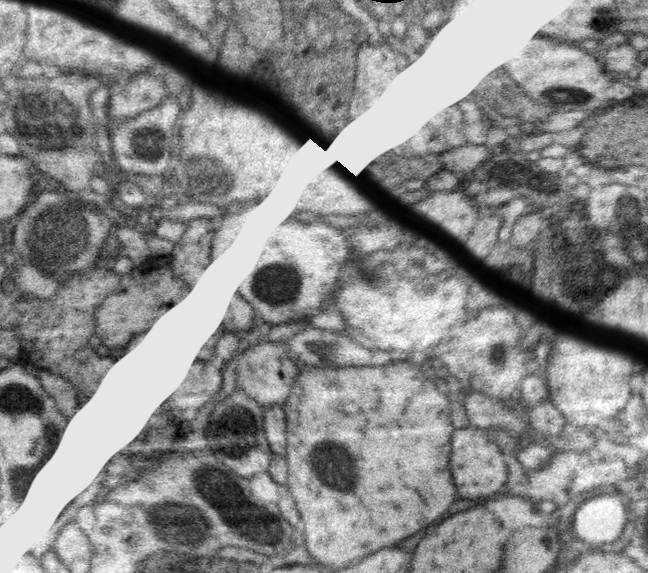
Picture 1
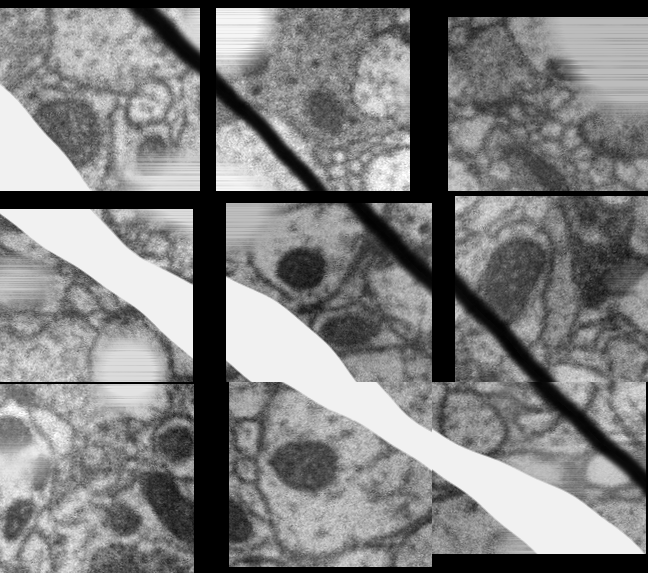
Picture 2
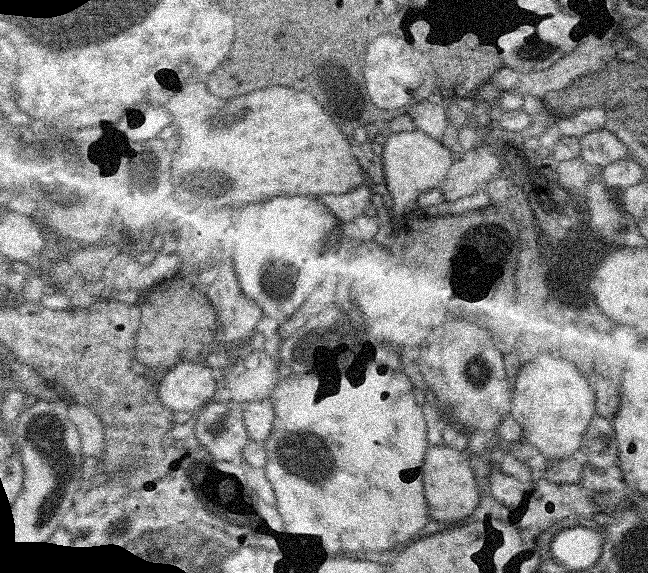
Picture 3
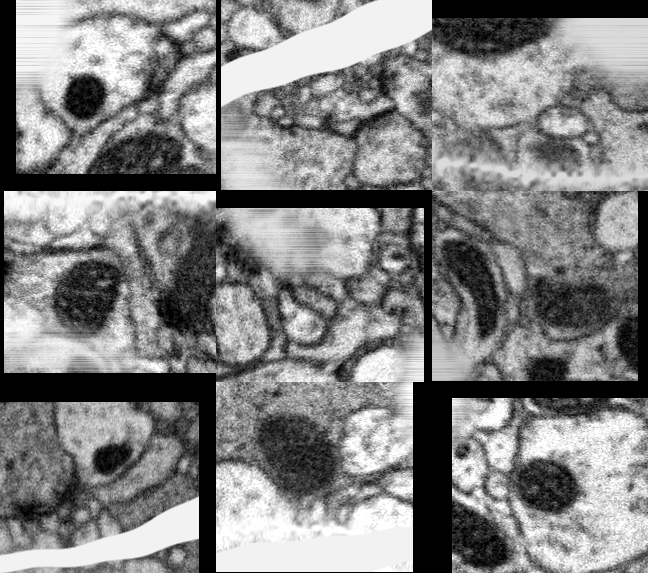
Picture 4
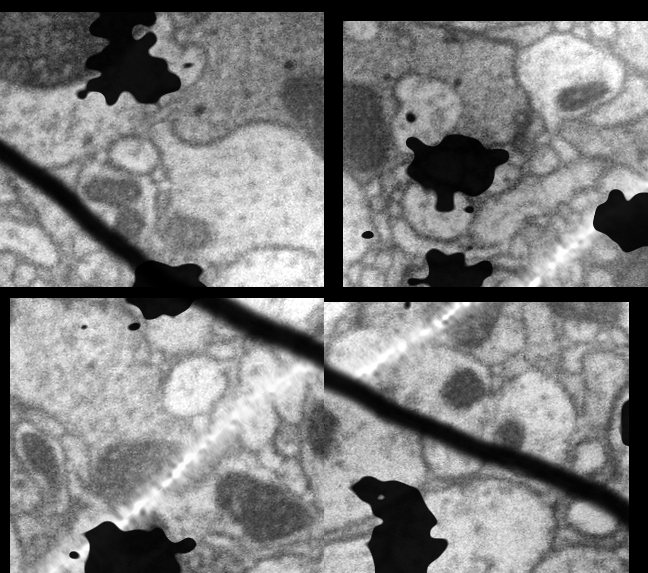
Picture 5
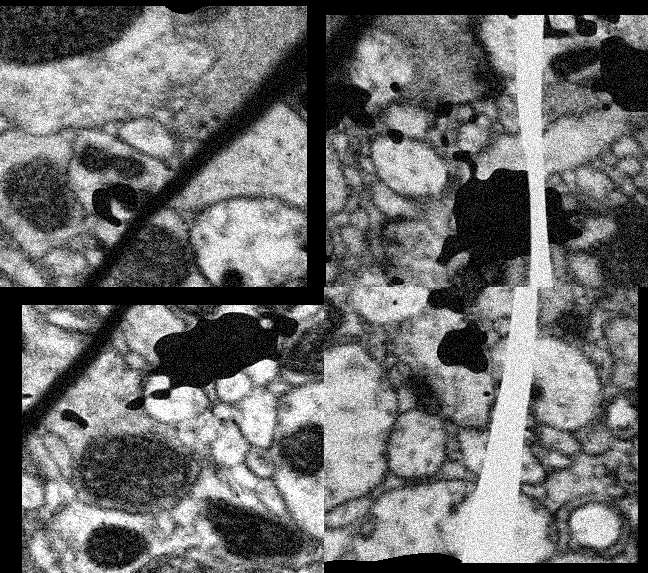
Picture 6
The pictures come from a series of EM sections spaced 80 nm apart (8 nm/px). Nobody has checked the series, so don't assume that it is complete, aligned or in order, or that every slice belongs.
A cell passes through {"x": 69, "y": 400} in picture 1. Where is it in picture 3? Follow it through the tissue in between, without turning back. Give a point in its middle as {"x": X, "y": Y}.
{"x": 91, "y": 431}

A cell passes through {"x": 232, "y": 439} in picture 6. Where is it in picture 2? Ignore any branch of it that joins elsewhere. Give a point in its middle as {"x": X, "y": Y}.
{"x": 179, "y": 448}

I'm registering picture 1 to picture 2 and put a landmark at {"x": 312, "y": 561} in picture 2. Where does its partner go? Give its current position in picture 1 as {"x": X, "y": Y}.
{"x": 342, "y": 565}

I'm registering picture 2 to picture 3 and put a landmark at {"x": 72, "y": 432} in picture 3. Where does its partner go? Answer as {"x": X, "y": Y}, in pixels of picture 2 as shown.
{"x": 35, "y": 439}

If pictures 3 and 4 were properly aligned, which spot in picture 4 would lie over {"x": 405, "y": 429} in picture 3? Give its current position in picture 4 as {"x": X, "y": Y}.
{"x": 647, "y": 457}

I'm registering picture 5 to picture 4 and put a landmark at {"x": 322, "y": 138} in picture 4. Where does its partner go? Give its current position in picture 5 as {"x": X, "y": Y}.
{"x": 97, "y": 312}

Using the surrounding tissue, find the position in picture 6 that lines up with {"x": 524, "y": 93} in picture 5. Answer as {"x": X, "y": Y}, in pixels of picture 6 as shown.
{"x": 481, "y": 51}

